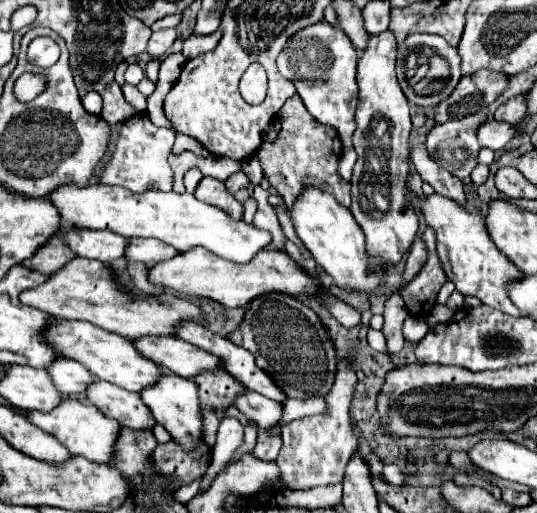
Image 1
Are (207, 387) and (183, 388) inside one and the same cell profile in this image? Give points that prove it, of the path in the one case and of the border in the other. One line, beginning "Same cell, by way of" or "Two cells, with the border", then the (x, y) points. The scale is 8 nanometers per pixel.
Two cells, with the border (192, 380), (196, 384), (199, 393), (201, 414), (203, 416), (202, 439)

